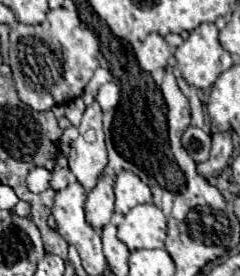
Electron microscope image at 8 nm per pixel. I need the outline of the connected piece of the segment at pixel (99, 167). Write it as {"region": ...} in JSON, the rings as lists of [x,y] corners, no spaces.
{"region":[[[95,100],[83,112],[81,124],[77,128],[79,136],[69,144],[69,156],[67,156],[69,168],[85,190],[97,184],[97,176],[101,176],[103,168],[107,166],[101,118],[103,118],[103,112]]]}

